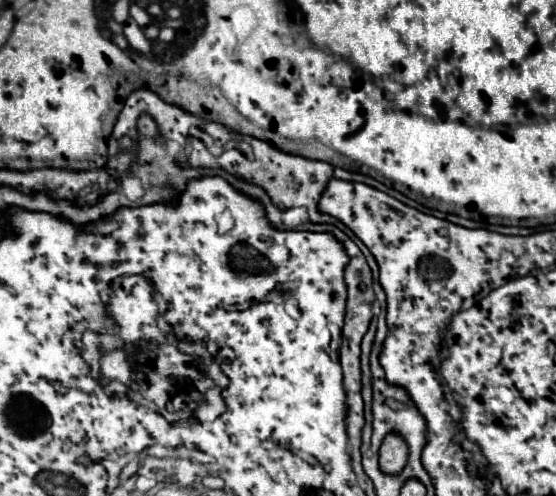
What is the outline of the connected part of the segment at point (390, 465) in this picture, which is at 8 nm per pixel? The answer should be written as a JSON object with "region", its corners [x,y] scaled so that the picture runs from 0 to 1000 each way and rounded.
{"region":[[[705,869],[691,881],[691,893],[683,901],[683,942],[687,950],[701,954],[701,958],[716,958],[727,938],[734,933],[734,893],[730,885]]]}

